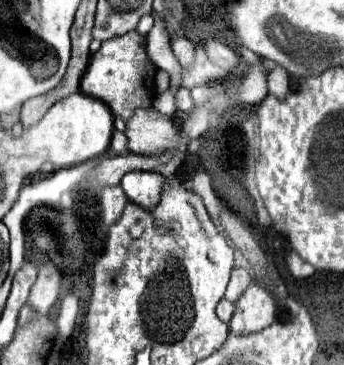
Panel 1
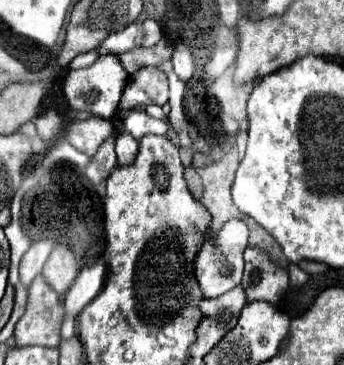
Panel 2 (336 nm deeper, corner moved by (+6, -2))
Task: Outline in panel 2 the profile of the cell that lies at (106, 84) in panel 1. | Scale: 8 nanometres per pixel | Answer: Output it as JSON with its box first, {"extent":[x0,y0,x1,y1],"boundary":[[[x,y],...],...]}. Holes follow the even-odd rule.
{"extent":[64,56,128,118],"boundary":[[[100,56],[92,66],[70,70],[64,78],[64,96],[72,110],[84,110],[100,118],[112,118],[116,114],[120,96],[128,84],[128,72],[122,68],[118,56]]]}

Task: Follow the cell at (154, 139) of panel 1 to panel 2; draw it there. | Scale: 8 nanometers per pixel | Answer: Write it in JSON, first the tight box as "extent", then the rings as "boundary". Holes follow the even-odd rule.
{"extent":[64,116,114,156],"boundary":[[[92,116],[88,120],[74,120],[66,126],[64,138],[78,148],[80,152],[94,156],[96,150],[104,144],[108,136],[114,134],[112,120],[104,120],[100,116]]]}

